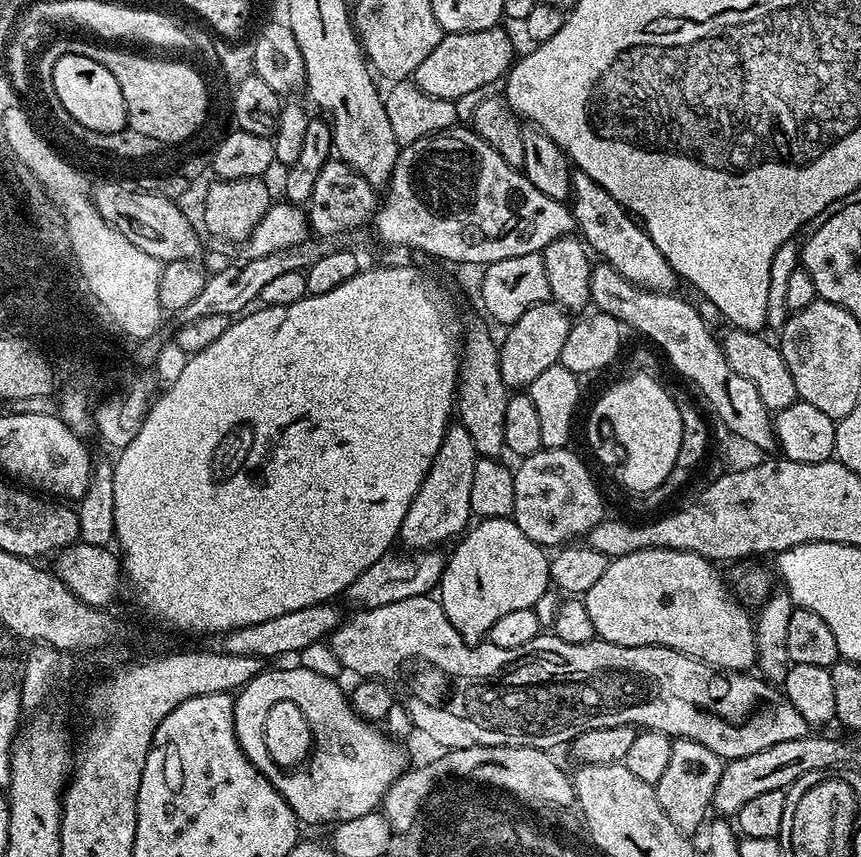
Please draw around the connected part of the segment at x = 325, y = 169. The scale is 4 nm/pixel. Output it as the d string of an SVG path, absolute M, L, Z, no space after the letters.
M329 158L316 175L312 187L312 199L306 205L306 215L311 231L317 237L329 238L351 228L360 228L373 219L378 207L378 192L362 174L358 174L349 164L339 158Z

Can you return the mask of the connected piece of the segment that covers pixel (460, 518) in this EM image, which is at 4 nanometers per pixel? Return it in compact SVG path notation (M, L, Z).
M459 422L449 423L448 433L442 438L442 446L422 482L418 494L414 494L414 502L410 502L410 506L406 510L406 518L402 518L398 540L401 545L404 543L408 547L405 549L432 550L437 546L444 546L440 544L446 543L447 540L455 541L469 527L470 521L473 519L470 506L470 486L474 482L474 466L477 459L474 441L470 438L470 434L466 434L466 430Z

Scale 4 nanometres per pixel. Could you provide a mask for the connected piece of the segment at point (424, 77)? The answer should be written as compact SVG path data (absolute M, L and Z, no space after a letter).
M504 26L473 32L450 32L440 39L434 50L430 50L422 66L418 66L414 83L434 98L460 102L463 96L494 83L496 79L499 81L513 63L512 40Z

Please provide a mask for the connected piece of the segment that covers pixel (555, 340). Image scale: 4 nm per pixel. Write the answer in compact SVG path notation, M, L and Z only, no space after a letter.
M555 302L530 306L530 310L526 310L526 314L522 314L522 318L518 318L518 322L505 331L508 333L504 341L499 341L502 382L512 390L527 389L534 378L542 374L542 370L550 370L550 366L557 364L572 325L569 313Z

